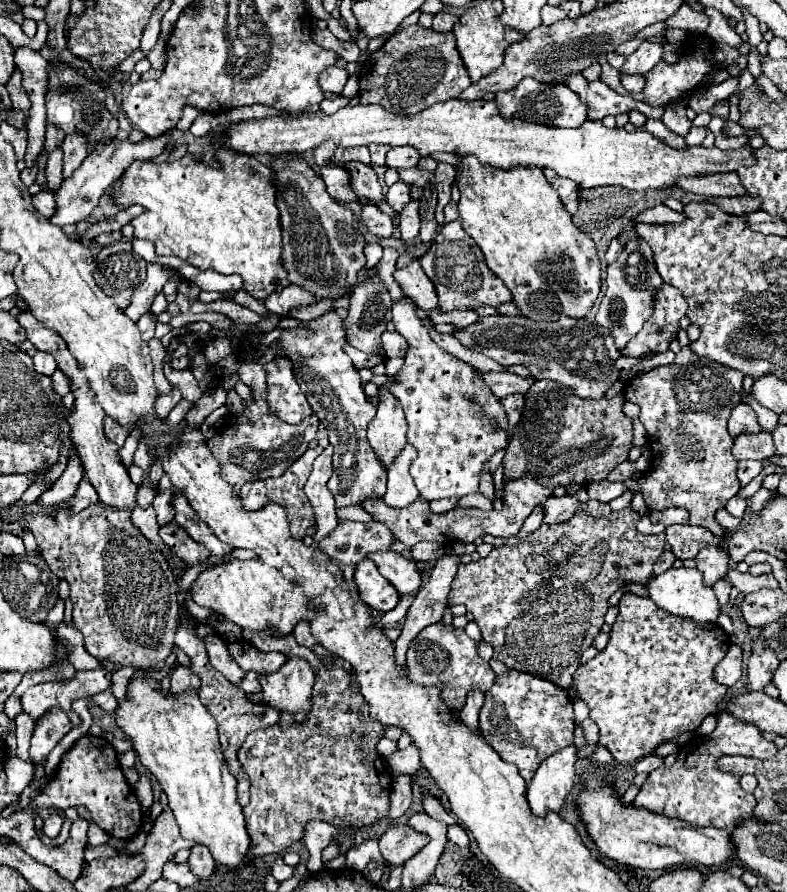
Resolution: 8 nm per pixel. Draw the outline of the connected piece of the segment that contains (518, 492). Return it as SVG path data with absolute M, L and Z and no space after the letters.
M526 472L518 480L504 480L502 492L504 492L502 510L490 510L490 512L484 512L484 510L478 510L478 508L454 508L454 510L444 512L444 514L434 514L424 498L418 498L416 502L412 502L406 508L390 508L382 498L370 498L370 500L362 502L362 508L374 520L386 524L392 530L392 534L400 542L404 542L406 546L414 546L416 542L422 542L422 540L432 540L432 542L438 542L438 544L452 546L454 542L470 544L476 538L486 536L486 534L502 536L502 538L516 536L520 532L524 520L530 516L530 512L538 504L544 504L552 496L552 490L540 486L530 472Z

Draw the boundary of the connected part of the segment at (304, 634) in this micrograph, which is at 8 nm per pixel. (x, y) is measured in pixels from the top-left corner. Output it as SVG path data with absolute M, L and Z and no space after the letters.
M300 620L300 622L294 626L292 636L296 638L296 642L298 642L300 646L306 646L306 648L314 648L314 646L316 646L316 640L314 640L314 636L310 634L310 628L308 628L308 620Z

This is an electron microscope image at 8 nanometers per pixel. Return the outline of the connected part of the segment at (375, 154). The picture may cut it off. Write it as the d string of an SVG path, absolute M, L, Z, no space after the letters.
M370 144L370 154L372 154L372 164L378 164L378 166L384 166L386 162L386 152L392 148L388 144Z

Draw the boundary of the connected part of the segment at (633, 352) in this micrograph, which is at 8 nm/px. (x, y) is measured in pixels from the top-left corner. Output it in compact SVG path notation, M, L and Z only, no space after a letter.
M662 284L654 294L654 314L646 320L644 328L622 348L622 356L642 356L644 352L666 352L672 336L680 328L680 318L686 314L688 304L676 288Z

